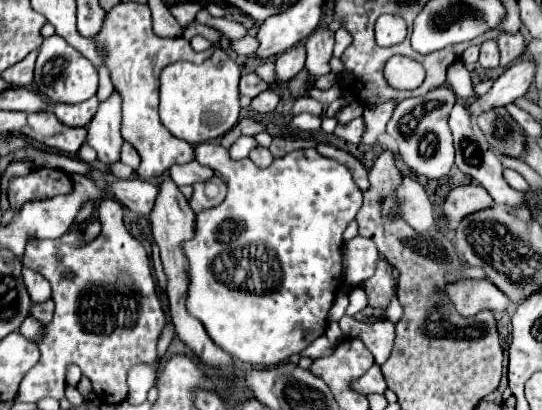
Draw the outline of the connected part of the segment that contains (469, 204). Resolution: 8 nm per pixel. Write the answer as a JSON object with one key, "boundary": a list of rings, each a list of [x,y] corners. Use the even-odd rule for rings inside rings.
{"boundary":[[[460,185],[454,187],[444,199],[444,217],[448,221],[448,229],[456,229],[456,225],[470,213],[494,205],[492,197],[480,185]]]}

